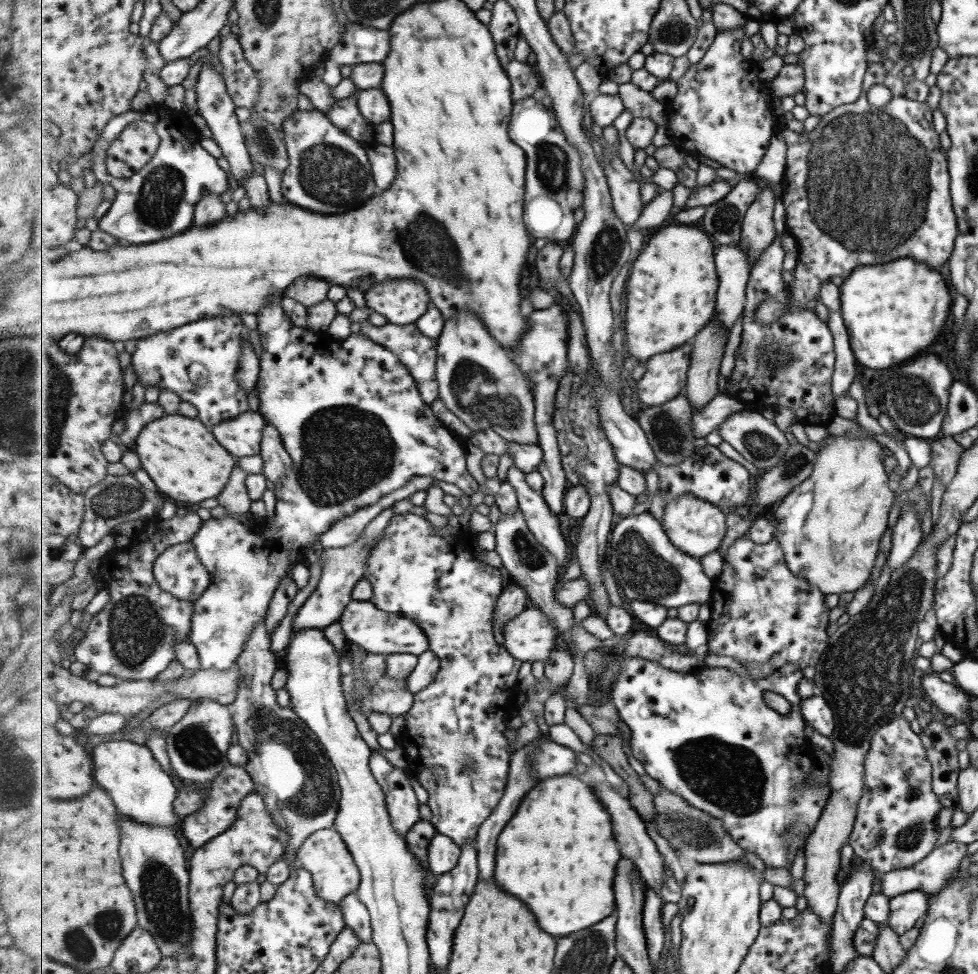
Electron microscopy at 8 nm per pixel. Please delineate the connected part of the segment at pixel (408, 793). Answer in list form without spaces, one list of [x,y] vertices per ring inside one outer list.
[[[376,749],[371,755],[370,767],[386,792],[387,808],[394,827],[406,835],[421,820],[415,786],[403,768],[393,766]]]

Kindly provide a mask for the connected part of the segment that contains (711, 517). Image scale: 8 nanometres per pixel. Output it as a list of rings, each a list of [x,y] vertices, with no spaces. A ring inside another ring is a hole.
[[[691,493],[681,496],[675,502],[664,507],[662,525],[673,545],[683,553],[698,559],[717,551],[723,539],[726,539],[735,530],[735,524],[729,516],[721,512],[721,508]]]

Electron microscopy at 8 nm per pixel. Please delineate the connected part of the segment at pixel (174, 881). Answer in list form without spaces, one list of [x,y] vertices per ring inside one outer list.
[[[123,816],[123,872],[127,872],[127,884],[135,892],[139,927],[155,935],[164,958],[187,952],[195,932],[194,910],[191,909],[189,866],[185,845],[177,838],[175,827],[150,825]]]

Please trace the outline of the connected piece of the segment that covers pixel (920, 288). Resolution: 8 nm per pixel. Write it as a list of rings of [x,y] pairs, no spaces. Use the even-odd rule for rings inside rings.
[[[901,258],[887,264],[861,265],[855,267],[838,286],[839,311],[846,328],[848,341],[858,364],[875,370],[891,368],[897,364],[915,358],[933,342],[943,326],[949,306],[951,306],[950,290],[937,269],[928,268],[926,264],[911,258]]]

